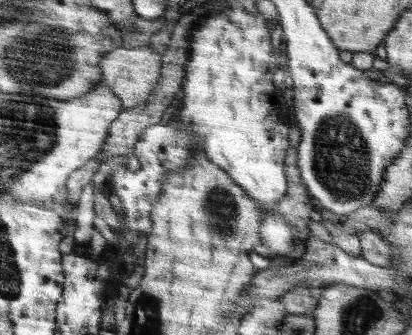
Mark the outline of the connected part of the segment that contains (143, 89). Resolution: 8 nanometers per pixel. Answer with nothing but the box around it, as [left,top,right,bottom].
[100,47,161,109]

